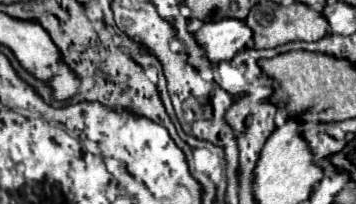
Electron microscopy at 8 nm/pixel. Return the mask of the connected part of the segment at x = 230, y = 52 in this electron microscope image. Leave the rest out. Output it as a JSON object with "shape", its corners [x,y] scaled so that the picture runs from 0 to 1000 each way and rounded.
{"shape":[[[635,88],[618,108],[573,118],[551,167],[551,206],[579,255],[579,284],[596,314],[652,294],[674,245],[702,225],[708,147],[691,137],[685,98]]]}

